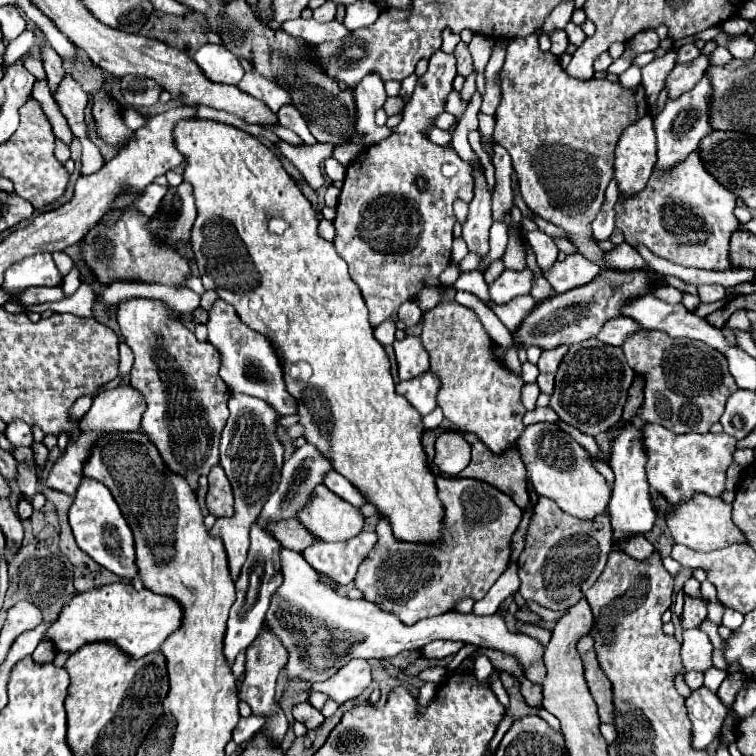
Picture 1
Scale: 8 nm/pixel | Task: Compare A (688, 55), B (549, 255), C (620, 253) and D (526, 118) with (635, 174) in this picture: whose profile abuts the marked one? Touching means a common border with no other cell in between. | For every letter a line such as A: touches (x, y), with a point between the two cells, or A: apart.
A: apart
B: apart
C: apart
D: touches (618, 141)

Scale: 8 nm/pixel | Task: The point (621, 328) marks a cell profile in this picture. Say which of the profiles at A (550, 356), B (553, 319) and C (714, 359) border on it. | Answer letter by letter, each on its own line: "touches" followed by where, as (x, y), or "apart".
A: apart
B: touches (606, 323)
C: touches (629, 336)

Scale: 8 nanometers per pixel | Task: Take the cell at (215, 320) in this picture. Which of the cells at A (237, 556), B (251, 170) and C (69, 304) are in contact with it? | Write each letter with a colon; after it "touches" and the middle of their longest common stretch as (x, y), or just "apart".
A: touches (259, 398)
B: touches (270, 344)
C: apart

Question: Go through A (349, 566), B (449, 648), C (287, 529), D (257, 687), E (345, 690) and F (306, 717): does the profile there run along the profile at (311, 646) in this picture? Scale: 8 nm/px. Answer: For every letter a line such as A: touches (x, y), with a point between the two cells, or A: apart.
A: touches (308, 563)
B: touches (444, 639)
C: touches (292, 550)
D: touches (280, 642)
E: touches (340, 667)
F: apart

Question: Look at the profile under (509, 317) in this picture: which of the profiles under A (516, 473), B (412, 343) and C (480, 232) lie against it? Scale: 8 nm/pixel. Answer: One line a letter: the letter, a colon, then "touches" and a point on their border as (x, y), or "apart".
A: apart
B: apart
C: apart

